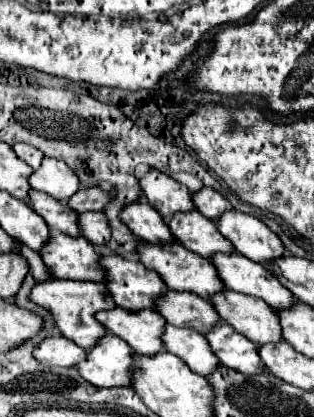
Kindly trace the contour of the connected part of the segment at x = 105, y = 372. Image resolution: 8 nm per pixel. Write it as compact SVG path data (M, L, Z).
M106 335L100 339L98 347L88 353L86 361L78 365L78 371L88 383L100 389L130 387L132 375L136 373L132 357L134 351L126 341L116 335Z

